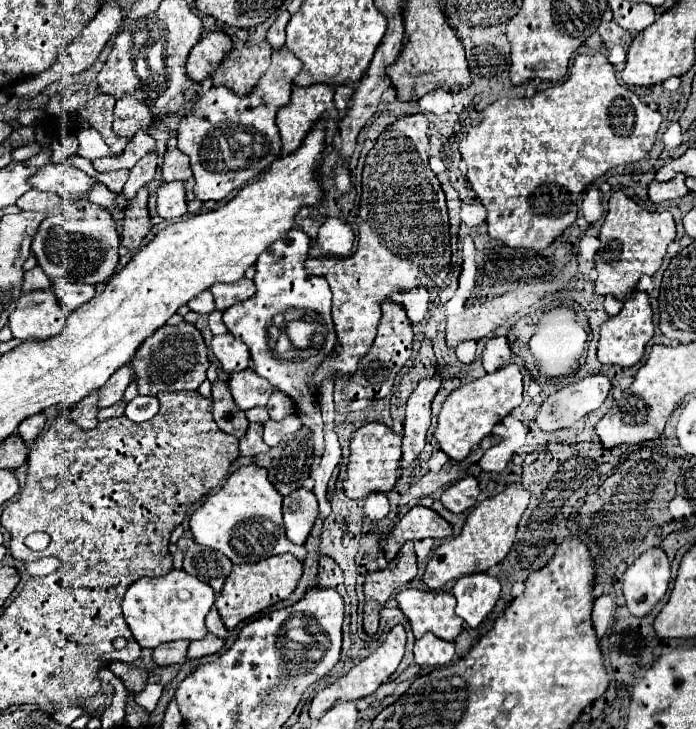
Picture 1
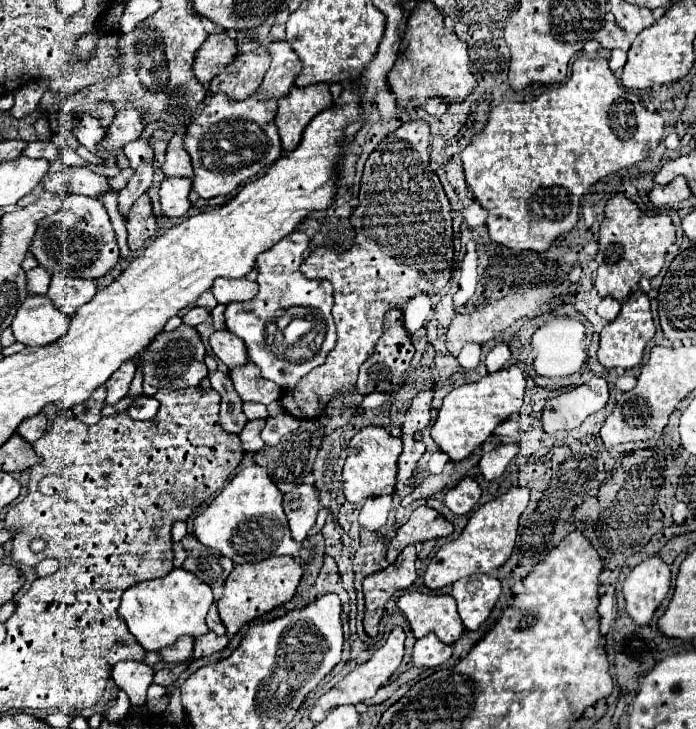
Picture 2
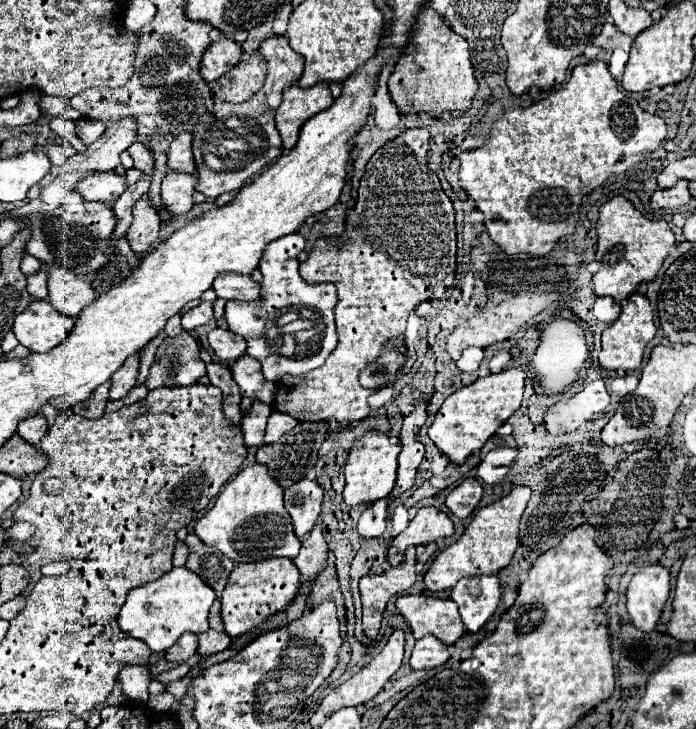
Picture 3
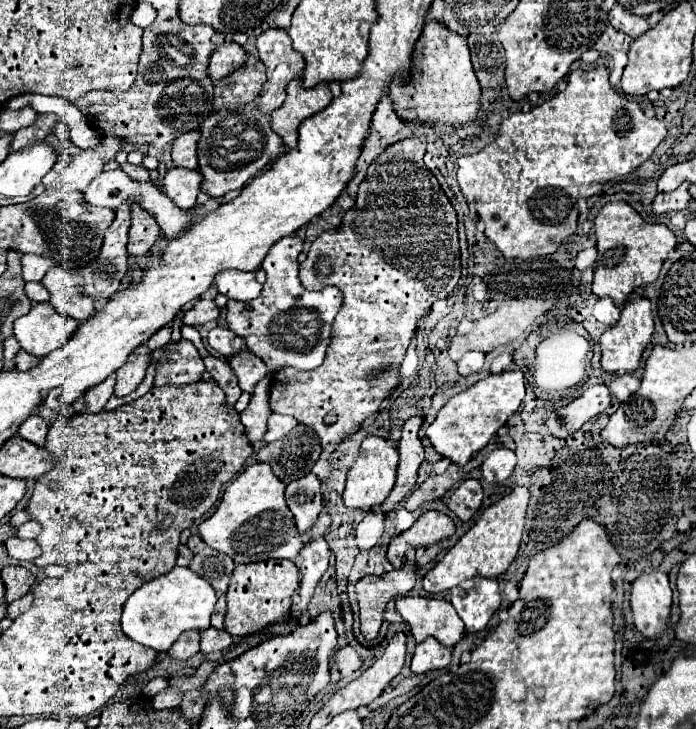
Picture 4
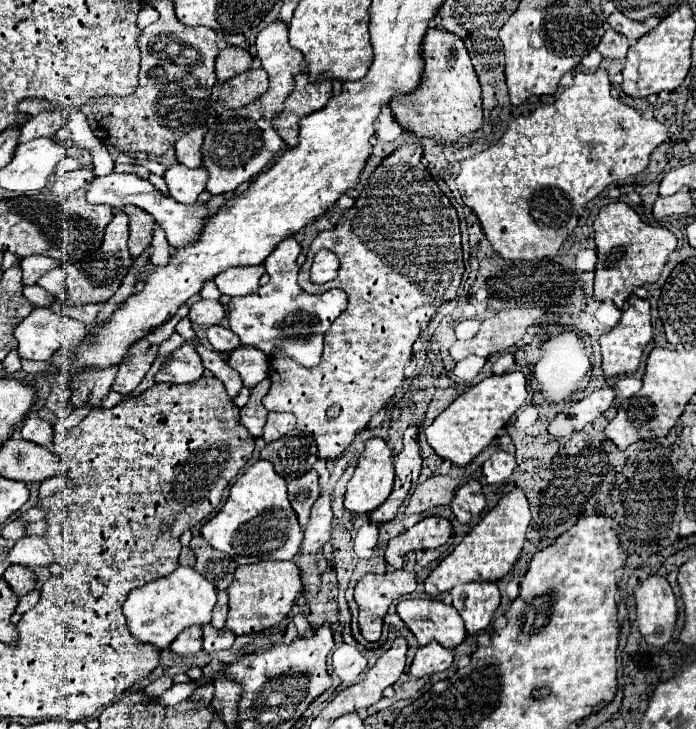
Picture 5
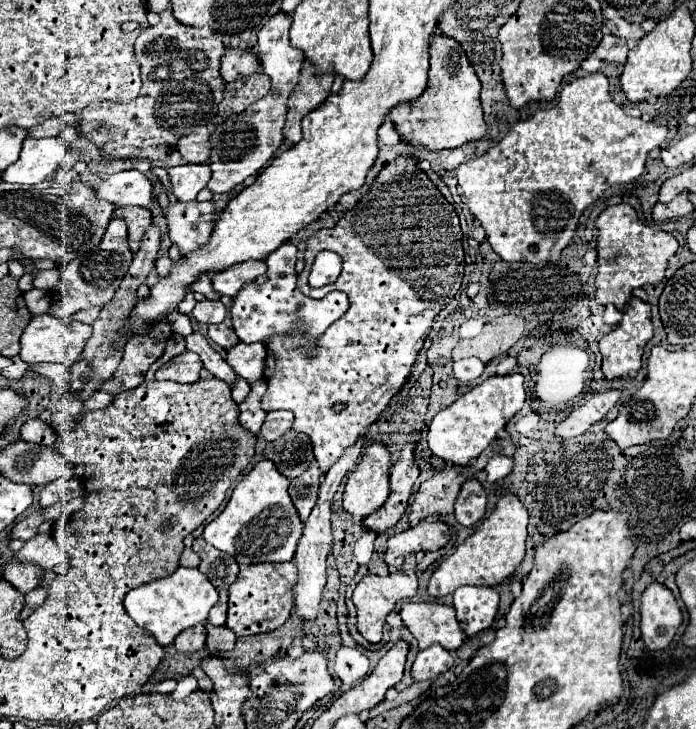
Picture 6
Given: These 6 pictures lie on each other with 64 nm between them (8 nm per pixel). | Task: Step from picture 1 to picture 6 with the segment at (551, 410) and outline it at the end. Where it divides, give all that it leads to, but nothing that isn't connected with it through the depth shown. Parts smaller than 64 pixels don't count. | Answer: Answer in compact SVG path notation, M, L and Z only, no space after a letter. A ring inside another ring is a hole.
M608 390L602 394L592 394L580 408L574 408L568 412L568 416L556 426L556 436L570 440L588 430L594 422L602 420L606 412L616 404L620 396L620 390Z

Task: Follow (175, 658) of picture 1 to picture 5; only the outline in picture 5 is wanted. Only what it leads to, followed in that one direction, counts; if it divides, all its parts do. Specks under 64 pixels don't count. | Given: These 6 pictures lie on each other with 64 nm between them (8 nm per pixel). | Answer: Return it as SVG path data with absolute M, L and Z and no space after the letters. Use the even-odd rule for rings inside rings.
M188 628L184 630L170 646L170 650L178 656L190 656L202 650L202 628Z

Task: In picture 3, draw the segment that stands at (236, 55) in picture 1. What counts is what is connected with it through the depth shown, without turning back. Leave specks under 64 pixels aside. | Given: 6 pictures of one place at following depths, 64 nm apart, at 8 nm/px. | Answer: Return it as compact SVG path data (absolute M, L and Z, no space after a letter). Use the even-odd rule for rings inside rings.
M254 52L238 62L230 72L210 82L214 98L224 102L246 102L252 94L260 90L266 78L266 60L262 52Z

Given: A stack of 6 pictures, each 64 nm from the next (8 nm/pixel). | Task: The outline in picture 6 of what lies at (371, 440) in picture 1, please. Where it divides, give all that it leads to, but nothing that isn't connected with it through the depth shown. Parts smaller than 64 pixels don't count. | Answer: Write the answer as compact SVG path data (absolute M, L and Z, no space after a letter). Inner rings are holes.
M382 442L366 446L356 470L346 480L344 510L352 516L376 512L390 494L390 452Z

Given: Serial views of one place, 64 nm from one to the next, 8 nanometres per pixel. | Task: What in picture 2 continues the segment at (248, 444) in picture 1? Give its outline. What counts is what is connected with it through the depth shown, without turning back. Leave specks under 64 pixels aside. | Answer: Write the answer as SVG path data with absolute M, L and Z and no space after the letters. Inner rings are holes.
M250 420L246 424L244 432L240 432L244 452L260 452L264 448L264 442L260 438L262 428L264 428L264 420Z

